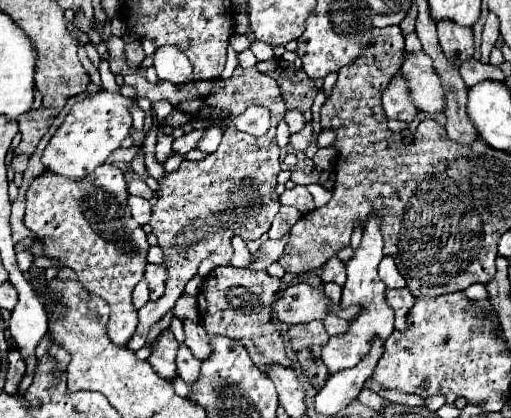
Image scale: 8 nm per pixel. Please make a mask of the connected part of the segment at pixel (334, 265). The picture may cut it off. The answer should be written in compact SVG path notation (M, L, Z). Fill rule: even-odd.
M339 257L329 259L329 261L325 263L325 267L323 267L321 279L323 279L323 283L333 281L333 283L337 283L337 285L343 287L343 283L345 283L345 263L343 263Z

